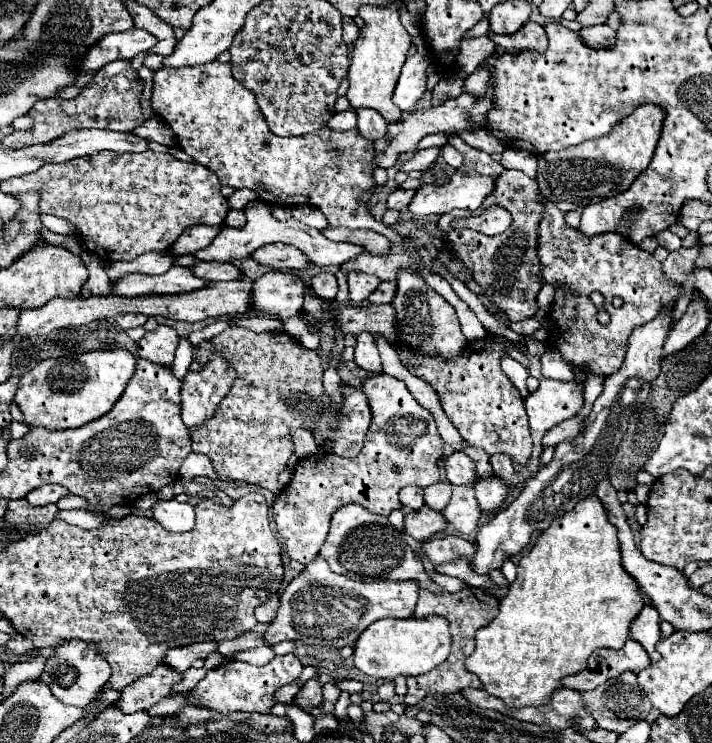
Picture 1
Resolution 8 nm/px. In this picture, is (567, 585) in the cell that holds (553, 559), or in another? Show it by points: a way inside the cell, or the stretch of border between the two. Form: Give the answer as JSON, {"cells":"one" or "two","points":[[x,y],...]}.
{"cells":"one","points":[[564,580]]}

